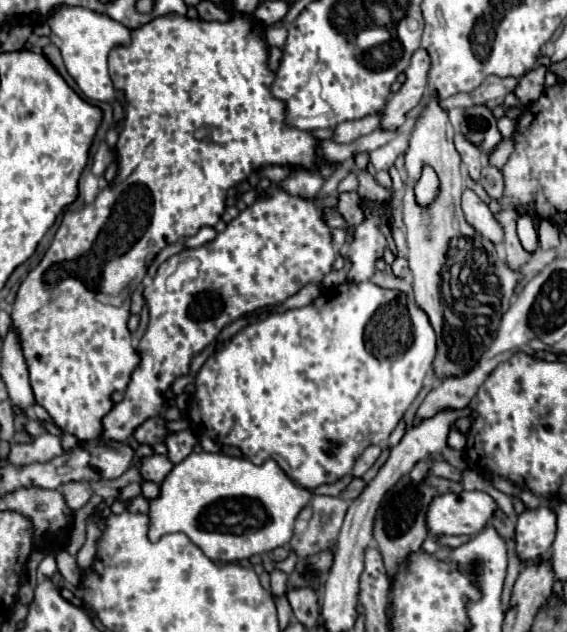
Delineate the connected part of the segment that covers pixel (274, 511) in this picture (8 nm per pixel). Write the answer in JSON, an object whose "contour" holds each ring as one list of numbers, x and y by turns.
{"contour":[[191,453,185,461,173,467,161,483,161,495,151,501,149,537,151,541,157,541,167,533,185,533,213,561,241,561,287,545,293,537,293,523,311,497,311,491,297,485,275,461,253,465,249,459,227,457,221,453]]}

